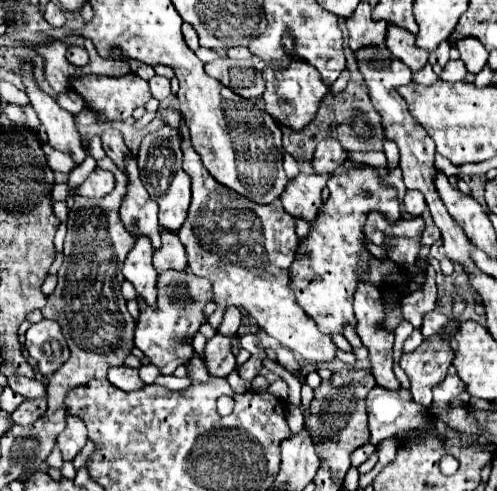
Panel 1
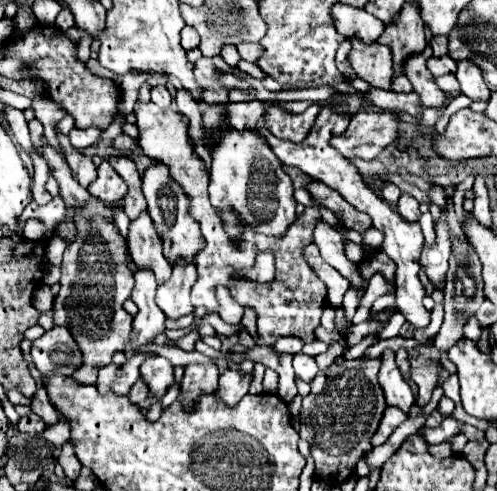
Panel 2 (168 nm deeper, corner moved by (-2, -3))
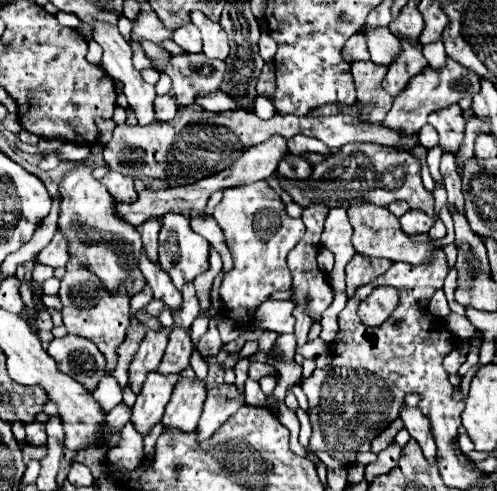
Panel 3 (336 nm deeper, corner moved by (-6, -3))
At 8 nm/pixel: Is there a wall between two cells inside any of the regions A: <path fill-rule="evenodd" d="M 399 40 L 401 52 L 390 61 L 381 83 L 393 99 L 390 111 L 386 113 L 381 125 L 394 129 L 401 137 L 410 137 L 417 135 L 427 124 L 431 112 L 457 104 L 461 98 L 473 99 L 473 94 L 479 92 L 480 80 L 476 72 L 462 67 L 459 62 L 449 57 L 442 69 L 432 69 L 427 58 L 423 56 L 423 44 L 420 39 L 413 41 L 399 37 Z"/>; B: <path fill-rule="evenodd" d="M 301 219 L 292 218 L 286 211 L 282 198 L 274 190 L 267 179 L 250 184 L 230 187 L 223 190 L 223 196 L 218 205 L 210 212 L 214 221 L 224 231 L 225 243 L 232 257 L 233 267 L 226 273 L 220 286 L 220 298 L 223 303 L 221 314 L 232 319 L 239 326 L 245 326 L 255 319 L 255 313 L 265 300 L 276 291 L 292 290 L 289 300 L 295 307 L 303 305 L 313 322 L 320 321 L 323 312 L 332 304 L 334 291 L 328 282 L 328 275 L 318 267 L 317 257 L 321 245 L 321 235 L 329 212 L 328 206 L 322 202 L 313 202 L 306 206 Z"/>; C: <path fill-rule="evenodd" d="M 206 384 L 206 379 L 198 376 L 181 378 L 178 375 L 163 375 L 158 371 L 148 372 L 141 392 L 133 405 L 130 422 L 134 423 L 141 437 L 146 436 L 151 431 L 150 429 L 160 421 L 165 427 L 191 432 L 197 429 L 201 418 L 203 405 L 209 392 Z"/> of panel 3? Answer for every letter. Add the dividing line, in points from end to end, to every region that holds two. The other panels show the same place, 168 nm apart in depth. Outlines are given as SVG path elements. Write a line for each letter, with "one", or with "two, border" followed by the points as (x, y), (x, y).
A: two, border (428, 66), (418, 72), (393, 99)
B: two, border (302, 218), (304, 225), (303, 235), (286, 255), (286, 265), (291, 276), (291, 288)
C: two, border (179, 377), (164, 408), (161, 420)

